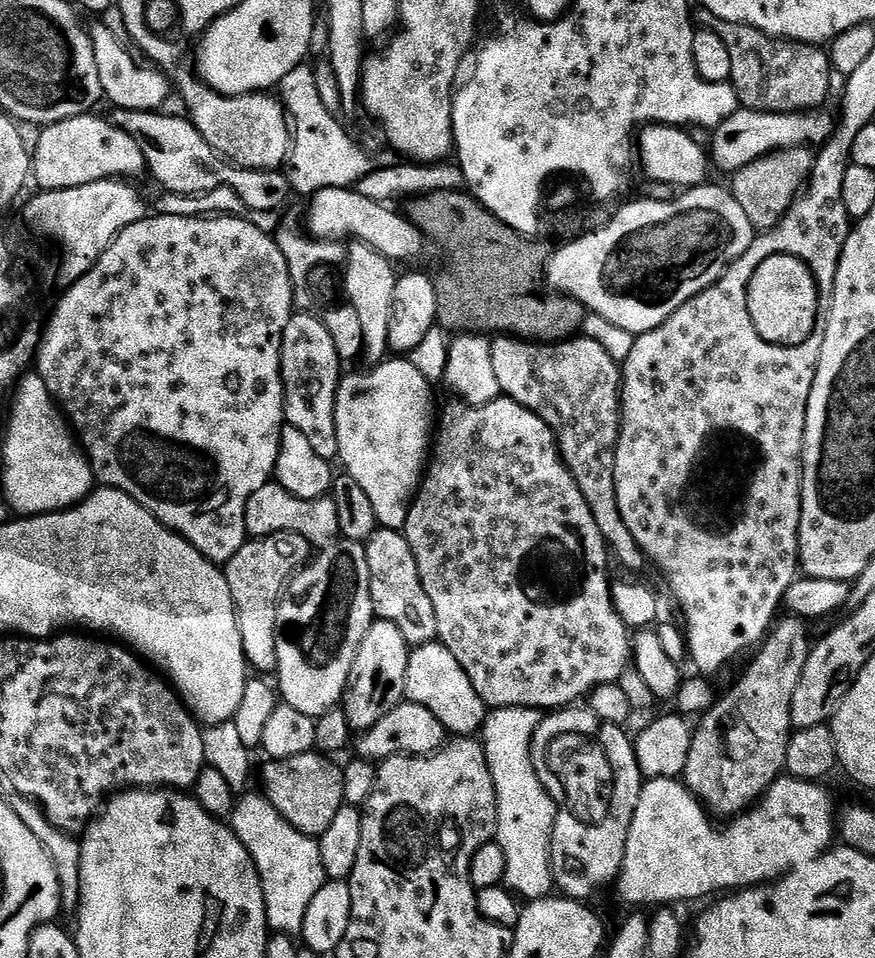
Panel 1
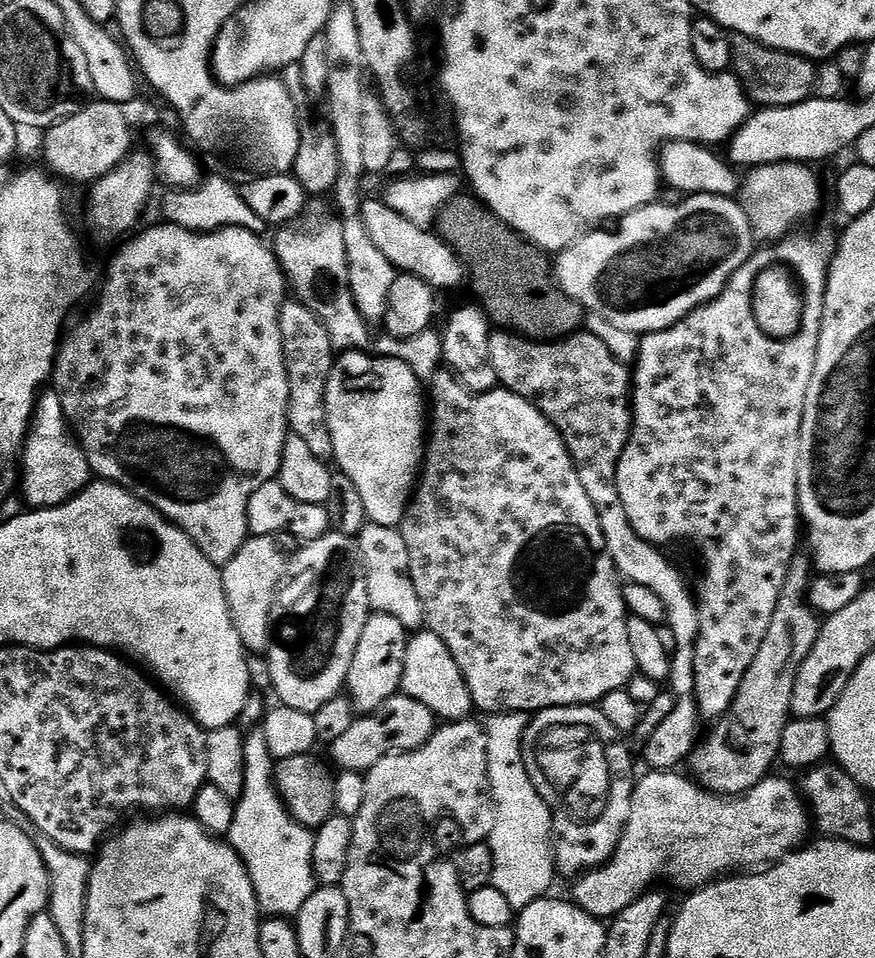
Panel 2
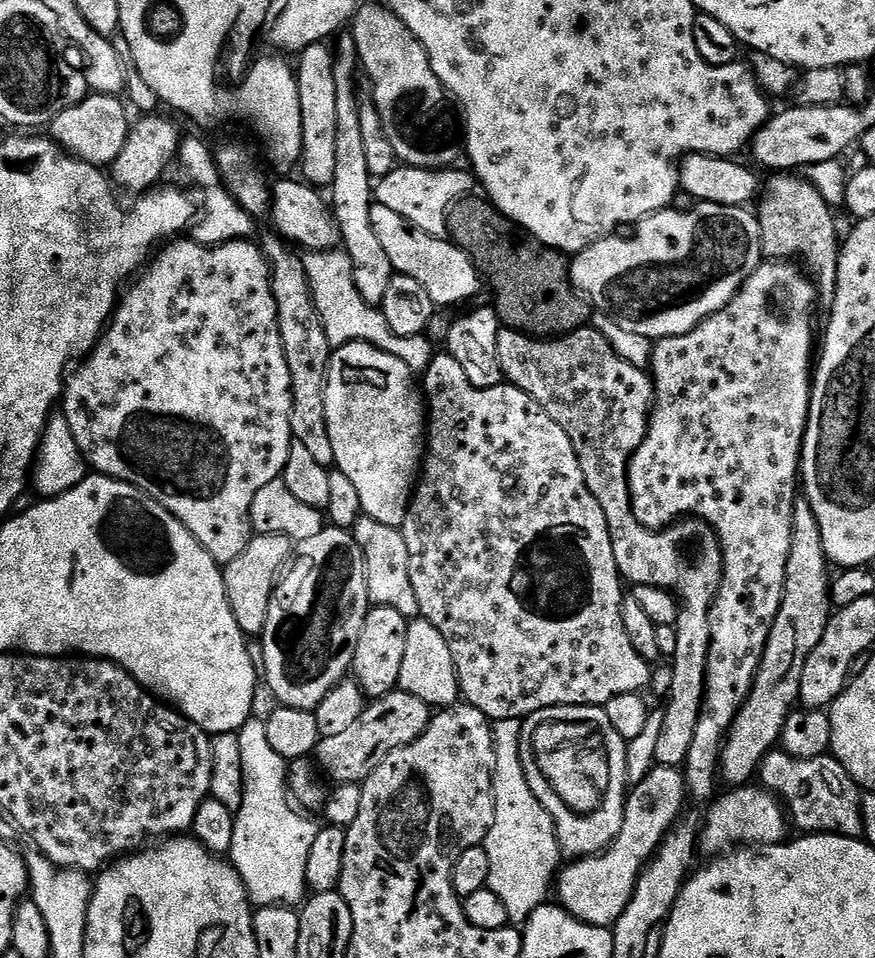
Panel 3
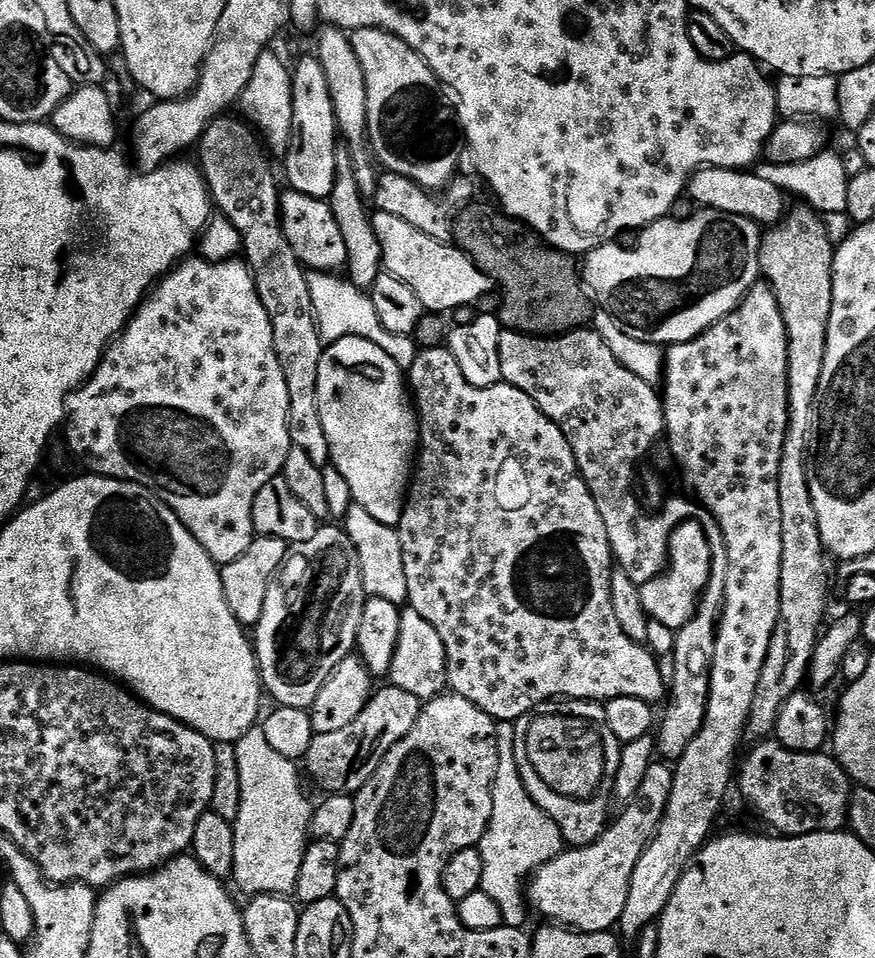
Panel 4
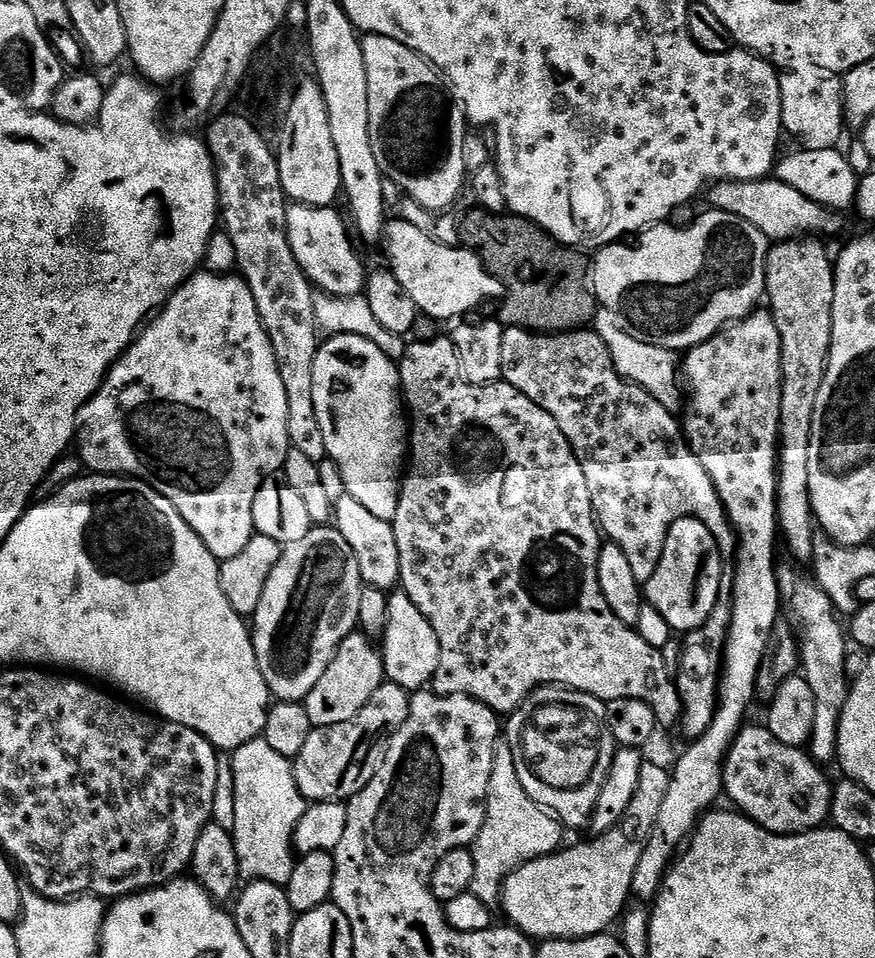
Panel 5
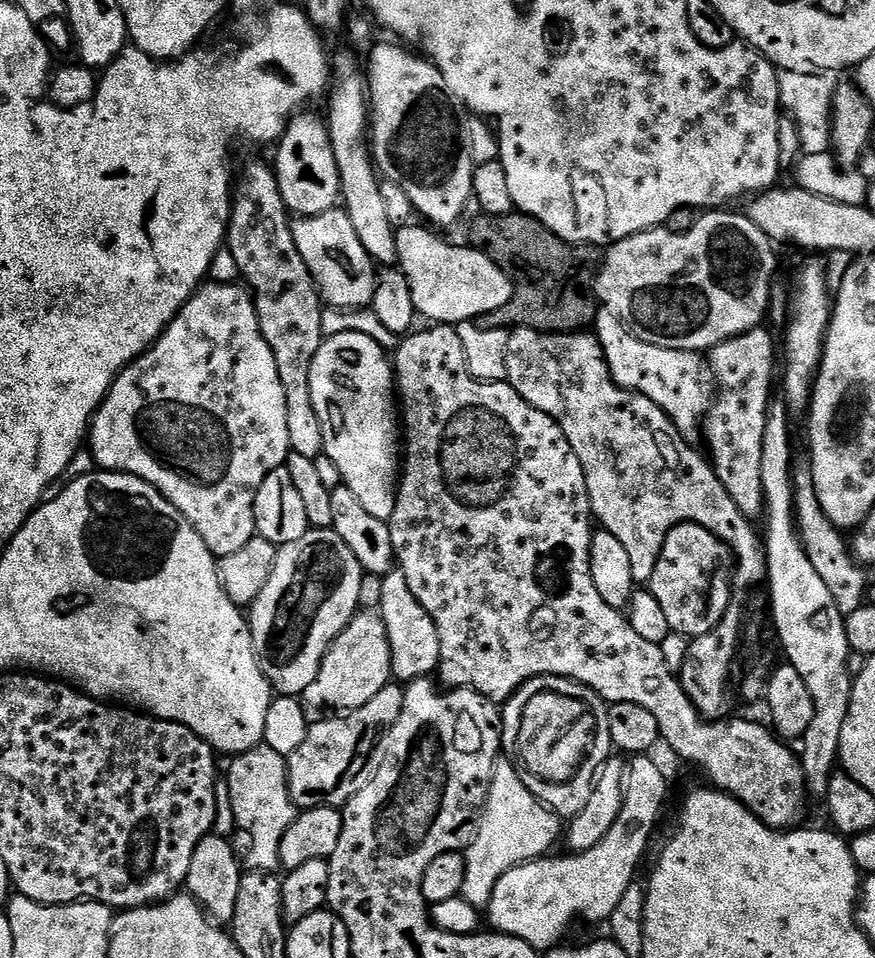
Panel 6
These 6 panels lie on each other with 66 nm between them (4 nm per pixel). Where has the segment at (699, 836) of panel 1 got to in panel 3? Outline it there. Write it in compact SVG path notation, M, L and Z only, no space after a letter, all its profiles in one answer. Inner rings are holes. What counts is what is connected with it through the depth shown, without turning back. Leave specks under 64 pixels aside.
M653 767L629 791L624 805L622 830L618 830L612 847L604 849L599 856L582 856L561 867L554 888L555 895L560 895L560 907L590 926L611 928L616 924L634 894L640 871L656 853L656 847L663 842L664 835L685 811L684 800L686 789L683 771L680 768ZM736 786L728 793L717 795L711 801L712 809L708 817L703 817L698 845L701 853L709 852L709 857L715 858L727 854L741 846L767 846L769 844L783 844L789 835L790 820L786 809L771 792L763 787L748 788Z

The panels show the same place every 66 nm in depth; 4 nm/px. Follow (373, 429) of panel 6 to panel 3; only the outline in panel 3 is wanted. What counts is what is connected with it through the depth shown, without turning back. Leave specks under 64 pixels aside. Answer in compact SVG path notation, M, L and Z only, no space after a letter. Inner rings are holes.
M347 344L333 351L332 357L328 360L328 377L326 378L326 426L330 430L330 446L334 446L335 467L346 478L350 478L350 483L358 489L360 499L360 511L363 515L369 516L372 520L382 522L382 526L403 529L404 519L408 513L408 501L412 498L412 493L418 483L418 477L422 471L422 461L426 451L426 401L421 389L414 381L414 374L394 354L386 354L378 350L373 344Z

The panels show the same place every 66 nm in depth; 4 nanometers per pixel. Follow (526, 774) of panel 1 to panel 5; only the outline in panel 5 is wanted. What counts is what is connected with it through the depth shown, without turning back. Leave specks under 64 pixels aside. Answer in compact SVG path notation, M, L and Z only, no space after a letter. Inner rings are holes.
M507 742L496 745L494 770L490 774L488 791L488 813L484 825L476 835L476 843L471 845L474 858L474 882L472 892L489 906L501 903L504 881L511 872L517 872L524 864L543 856L550 856L561 847L560 839L566 835L565 829L553 813L543 809L522 790L518 778L518 766L514 766L514 754Z

